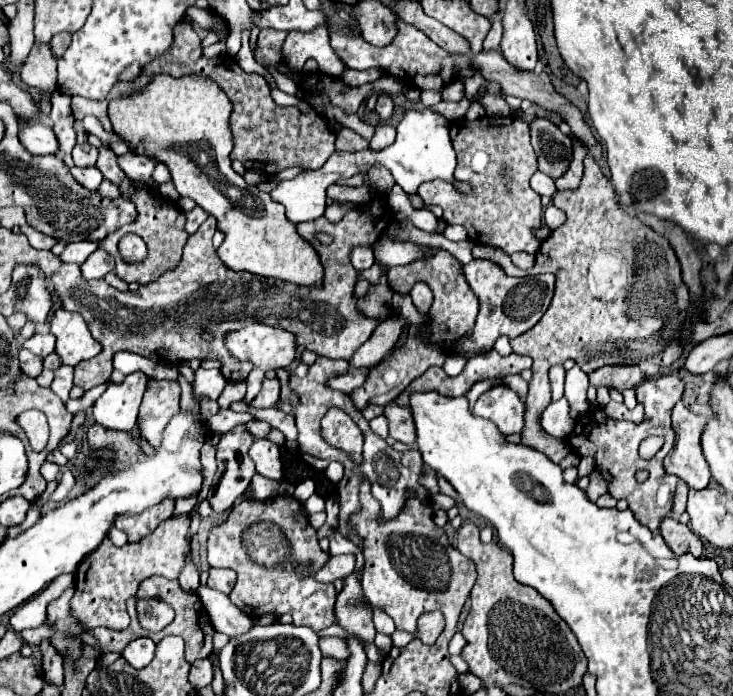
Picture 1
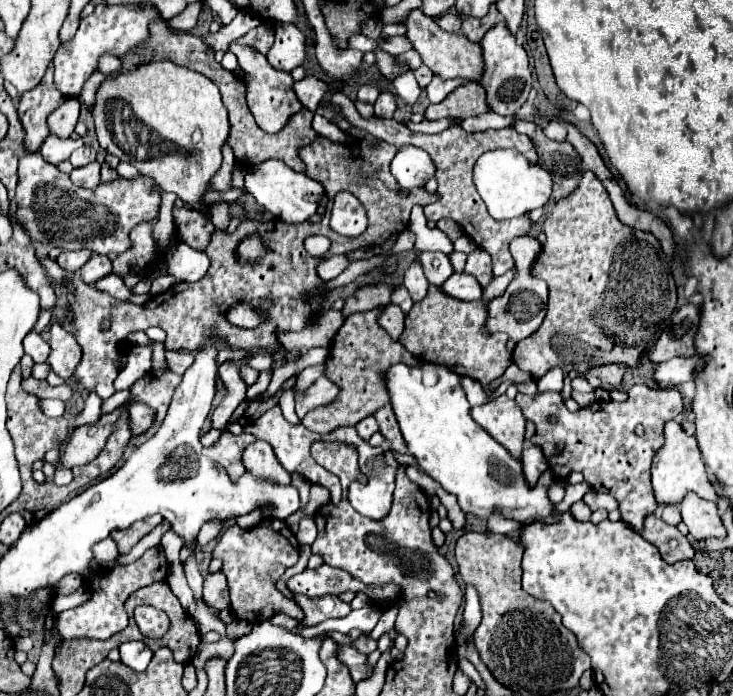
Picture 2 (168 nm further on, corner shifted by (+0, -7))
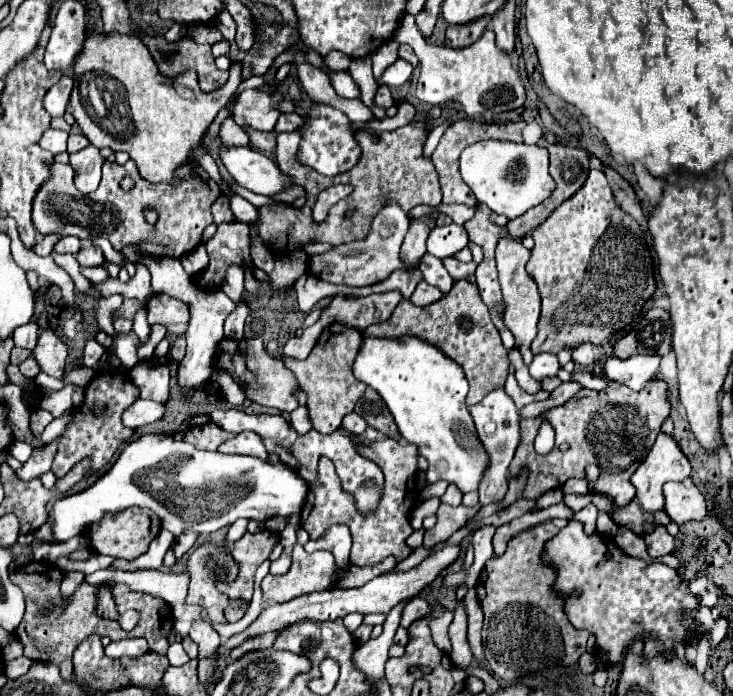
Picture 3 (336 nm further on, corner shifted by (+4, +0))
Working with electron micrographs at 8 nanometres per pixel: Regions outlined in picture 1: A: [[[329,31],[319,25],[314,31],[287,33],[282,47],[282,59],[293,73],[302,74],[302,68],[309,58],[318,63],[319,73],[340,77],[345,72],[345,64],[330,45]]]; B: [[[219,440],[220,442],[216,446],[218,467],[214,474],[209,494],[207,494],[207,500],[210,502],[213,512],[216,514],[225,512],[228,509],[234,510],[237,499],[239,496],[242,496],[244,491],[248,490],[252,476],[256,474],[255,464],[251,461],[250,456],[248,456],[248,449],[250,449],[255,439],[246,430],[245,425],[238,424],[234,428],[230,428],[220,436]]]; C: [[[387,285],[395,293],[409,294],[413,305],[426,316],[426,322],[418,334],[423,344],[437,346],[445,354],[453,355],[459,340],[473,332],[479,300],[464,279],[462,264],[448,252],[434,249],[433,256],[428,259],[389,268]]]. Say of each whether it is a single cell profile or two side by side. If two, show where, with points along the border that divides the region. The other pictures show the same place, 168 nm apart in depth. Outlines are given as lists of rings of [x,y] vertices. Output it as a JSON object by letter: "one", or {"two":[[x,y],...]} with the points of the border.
{"A":"one","B":"one","C":{"two":[[409,293],[409,289],[418,281],[429,288],[432,300],[427,315]]}}

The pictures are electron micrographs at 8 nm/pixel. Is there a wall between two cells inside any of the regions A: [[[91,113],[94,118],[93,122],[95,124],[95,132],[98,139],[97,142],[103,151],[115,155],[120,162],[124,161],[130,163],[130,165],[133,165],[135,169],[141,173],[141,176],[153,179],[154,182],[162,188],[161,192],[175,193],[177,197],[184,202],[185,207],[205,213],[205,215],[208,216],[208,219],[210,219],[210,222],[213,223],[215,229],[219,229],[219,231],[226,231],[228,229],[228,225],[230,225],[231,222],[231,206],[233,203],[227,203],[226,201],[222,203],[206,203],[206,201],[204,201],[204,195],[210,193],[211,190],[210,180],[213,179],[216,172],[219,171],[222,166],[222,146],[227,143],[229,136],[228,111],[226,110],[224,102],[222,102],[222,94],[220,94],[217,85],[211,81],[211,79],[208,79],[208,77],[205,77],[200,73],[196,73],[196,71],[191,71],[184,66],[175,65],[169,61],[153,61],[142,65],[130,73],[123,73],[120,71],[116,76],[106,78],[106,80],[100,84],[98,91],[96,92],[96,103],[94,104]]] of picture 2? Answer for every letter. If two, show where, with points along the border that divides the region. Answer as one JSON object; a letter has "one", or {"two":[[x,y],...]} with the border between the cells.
{"A":"one"}

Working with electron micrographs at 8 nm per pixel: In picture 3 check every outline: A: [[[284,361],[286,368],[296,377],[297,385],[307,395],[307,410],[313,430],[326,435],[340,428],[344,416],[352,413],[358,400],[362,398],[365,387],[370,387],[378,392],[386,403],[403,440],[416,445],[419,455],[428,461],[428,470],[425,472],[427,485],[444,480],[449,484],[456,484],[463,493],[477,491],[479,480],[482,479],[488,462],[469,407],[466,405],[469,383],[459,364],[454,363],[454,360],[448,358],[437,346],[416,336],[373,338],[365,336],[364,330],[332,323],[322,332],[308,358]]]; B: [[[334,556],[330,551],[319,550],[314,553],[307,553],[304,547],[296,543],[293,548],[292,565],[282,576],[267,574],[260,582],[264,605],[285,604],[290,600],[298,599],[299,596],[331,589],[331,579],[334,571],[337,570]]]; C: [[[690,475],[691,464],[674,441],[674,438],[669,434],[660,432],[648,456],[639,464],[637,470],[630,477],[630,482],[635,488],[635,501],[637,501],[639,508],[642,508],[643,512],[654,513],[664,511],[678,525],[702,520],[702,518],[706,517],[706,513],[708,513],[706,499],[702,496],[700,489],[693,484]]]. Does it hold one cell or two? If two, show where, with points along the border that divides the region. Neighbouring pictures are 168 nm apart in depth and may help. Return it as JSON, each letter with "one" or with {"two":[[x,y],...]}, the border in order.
{"A":{"two":[[364,334],[350,365],[350,372],[365,386]]},"B":"one","C":{"two":[[689,479],[681,481],[668,480],[662,485],[663,510]]}}

